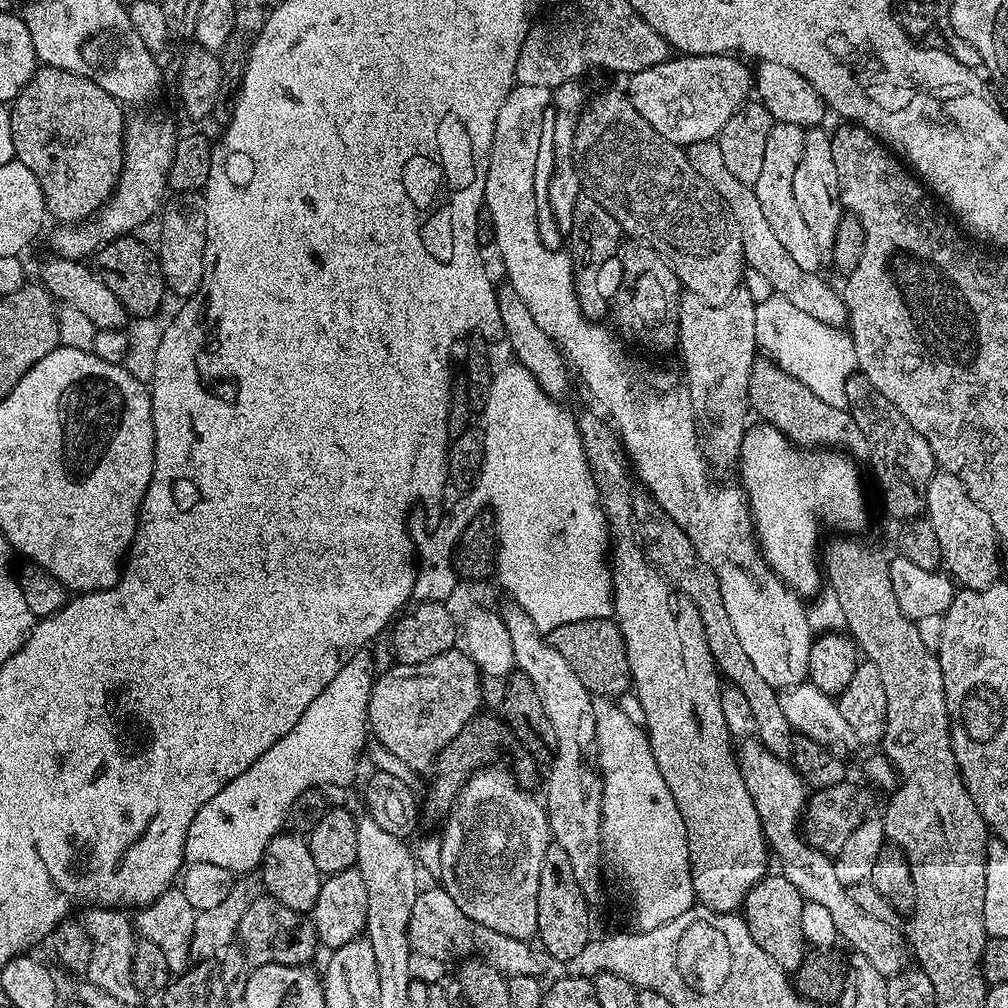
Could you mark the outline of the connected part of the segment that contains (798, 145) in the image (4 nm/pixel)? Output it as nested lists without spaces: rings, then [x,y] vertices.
[[[773,123],[770,134],[766,138],[766,150],[762,154],[762,171],[758,174],[756,183],[756,197],[758,206],[762,206],[762,215],[774,230],[778,242],[794,258],[798,266],[807,272],[819,269],[822,253],[814,242],[814,234],[810,234],[807,226],[798,222],[796,203],[794,202],[794,170],[798,170],[798,158],[802,158],[805,129],[798,124]]]

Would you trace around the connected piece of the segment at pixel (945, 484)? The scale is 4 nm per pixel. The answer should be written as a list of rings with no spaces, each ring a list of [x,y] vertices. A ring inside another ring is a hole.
[[[937,470],[930,478],[930,486],[926,486],[926,518],[930,526],[934,526],[938,546],[942,546],[943,567],[957,585],[982,590],[1001,579],[1002,553],[994,522],[990,522],[990,514],[970,498],[966,486],[962,486],[954,474]]]

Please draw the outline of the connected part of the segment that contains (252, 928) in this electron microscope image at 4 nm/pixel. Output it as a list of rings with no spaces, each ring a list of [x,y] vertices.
[[[262,894],[242,916],[237,932],[238,942],[251,967],[264,965],[309,965],[318,949],[316,925],[305,913],[290,910],[272,896]]]

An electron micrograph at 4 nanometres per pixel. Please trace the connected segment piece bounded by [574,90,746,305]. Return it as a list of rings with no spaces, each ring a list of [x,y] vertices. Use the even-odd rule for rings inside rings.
[[[620,90],[620,92],[608,92],[605,96],[600,96],[597,100],[589,99],[586,107],[580,114],[580,121],[576,127],[576,150],[574,153],[576,157],[576,169],[580,175],[580,186],[585,193],[599,194],[598,199],[602,206],[606,206],[606,210],[610,210],[610,214],[616,216],[616,220],[620,223],[621,229],[625,233],[628,232],[632,236],[637,236],[637,241],[647,242],[651,247],[655,248],[657,252],[663,254],[670,261],[673,270],[676,271],[676,276],[679,277],[681,283],[685,287],[694,288],[696,292],[704,296],[706,300],[712,304],[719,305],[721,301],[727,301],[727,298],[732,292],[732,287],[736,282],[736,277],[745,279],[746,261],[744,258],[744,247],[742,246],[742,234],[738,230],[736,220],[731,212],[724,209],[724,199],[708,185],[706,178],[702,178],[702,174],[698,174],[698,170],[694,170],[694,166],[690,166],[688,161],[688,153],[683,147],[676,144],[670,144],[666,138],[658,134],[654,127],[650,126],[642,115],[634,110],[632,105],[632,97],[628,95],[627,91]]]

